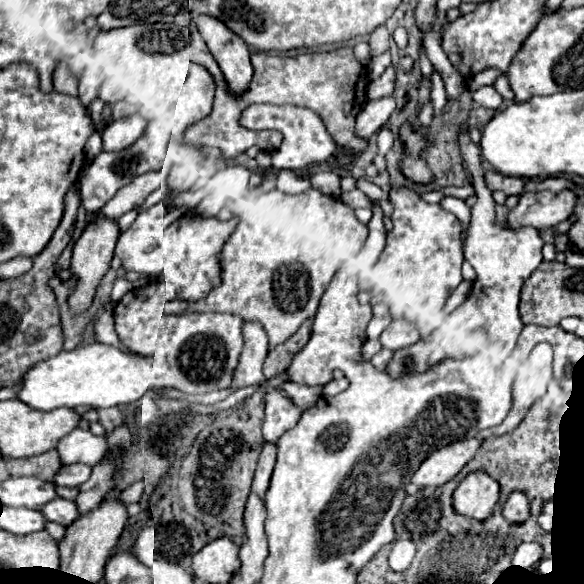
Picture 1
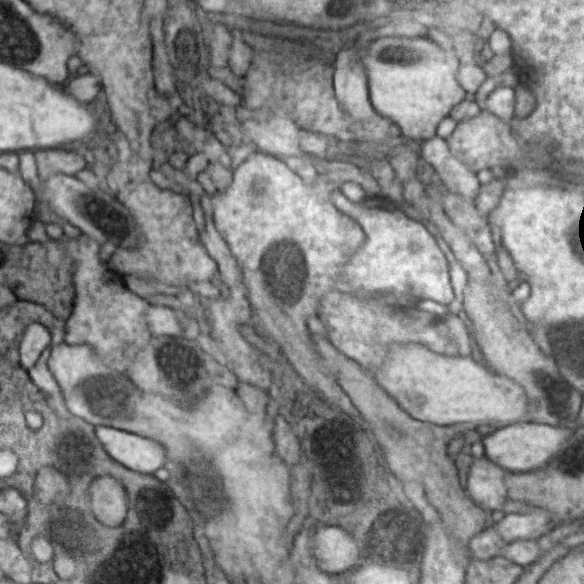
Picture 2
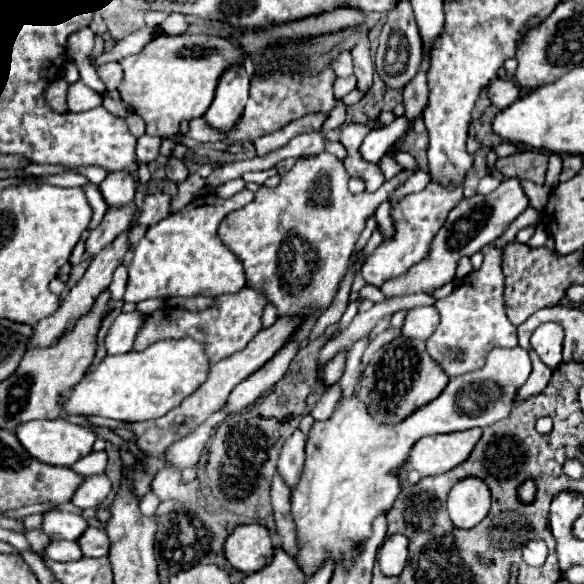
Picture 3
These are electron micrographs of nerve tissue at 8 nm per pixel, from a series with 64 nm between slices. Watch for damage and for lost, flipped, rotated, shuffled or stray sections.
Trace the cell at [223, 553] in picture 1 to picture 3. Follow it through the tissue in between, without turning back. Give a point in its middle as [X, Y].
[247, 549]

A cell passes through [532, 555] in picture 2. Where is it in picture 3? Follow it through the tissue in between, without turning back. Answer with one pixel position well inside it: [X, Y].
[64, 551]

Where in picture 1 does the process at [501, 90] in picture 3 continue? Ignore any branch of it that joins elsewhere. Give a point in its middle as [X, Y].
[485, 96]

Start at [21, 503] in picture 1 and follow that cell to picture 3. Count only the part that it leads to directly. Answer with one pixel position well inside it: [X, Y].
[58, 526]

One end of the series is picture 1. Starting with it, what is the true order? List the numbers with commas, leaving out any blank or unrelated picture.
1, 2, 3

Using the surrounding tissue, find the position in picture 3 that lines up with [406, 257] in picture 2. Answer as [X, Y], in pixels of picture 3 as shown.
[173, 255]

